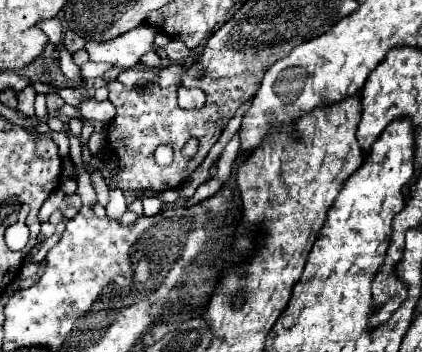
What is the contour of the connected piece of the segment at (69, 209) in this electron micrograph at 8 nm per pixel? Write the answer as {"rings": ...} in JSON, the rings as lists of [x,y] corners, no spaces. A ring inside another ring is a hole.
{"rings":[[[68,195],[68,197],[64,199],[64,203],[62,203],[62,213],[64,213],[64,217],[74,217],[76,211],[78,211],[78,207],[80,207],[78,195]]]}

